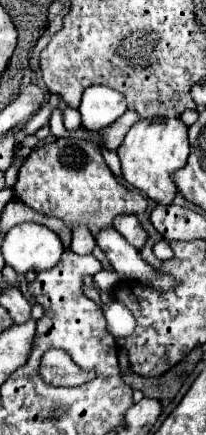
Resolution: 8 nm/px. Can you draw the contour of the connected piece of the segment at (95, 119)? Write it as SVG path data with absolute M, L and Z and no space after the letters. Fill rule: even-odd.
M90 86L86 88L78 110L82 114L84 128L102 130L116 122L128 110L128 104L124 94L118 94L118 90L108 86Z

